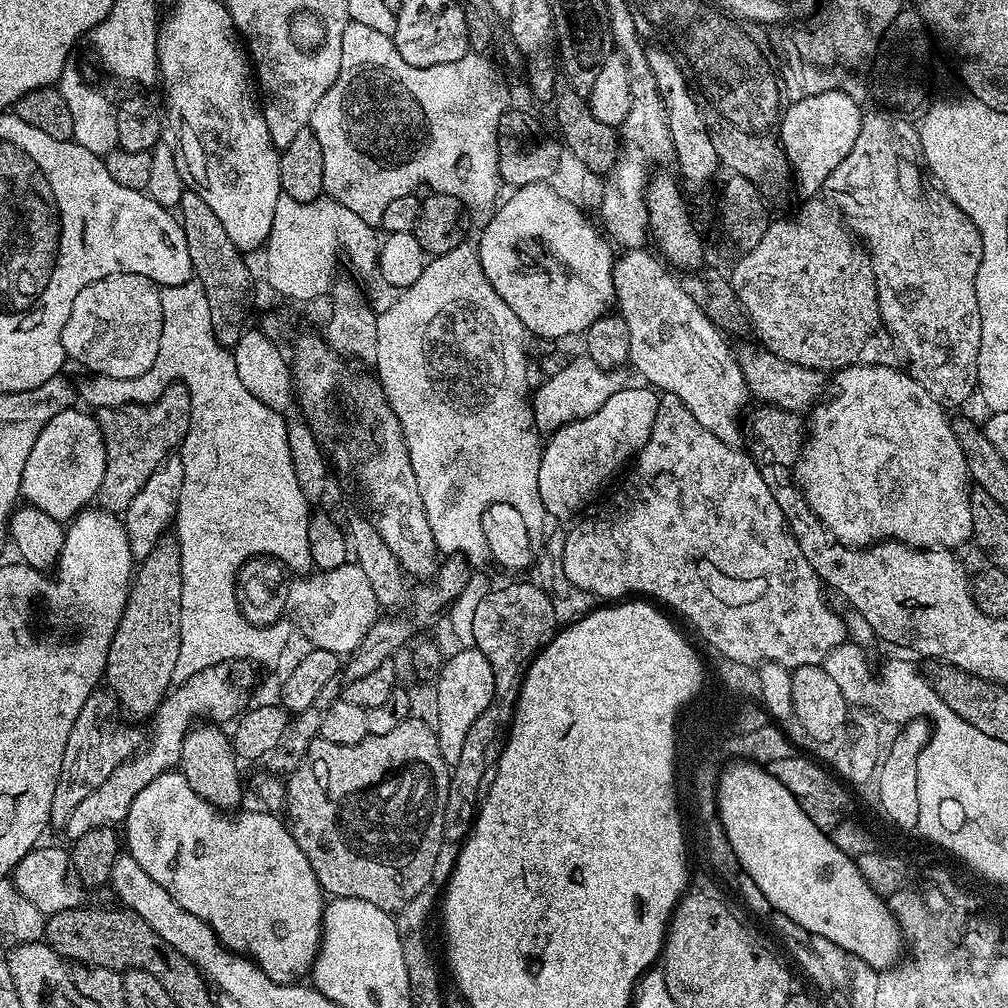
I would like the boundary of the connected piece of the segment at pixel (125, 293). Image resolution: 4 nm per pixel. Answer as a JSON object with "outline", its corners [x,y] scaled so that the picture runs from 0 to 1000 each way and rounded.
{"outline":[[[139,272],[107,273],[82,285],[73,296],[72,307],[60,338],[64,352],[86,368],[113,377],[132,377],[153,363],[161,335],[160,289]]]}

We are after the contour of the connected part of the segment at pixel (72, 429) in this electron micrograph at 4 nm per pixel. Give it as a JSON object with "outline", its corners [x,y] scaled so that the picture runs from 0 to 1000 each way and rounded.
{"outline":[[[72,403],[62,407],[62,411],[54,411],[54,415],[42,423],[38,435],[34,435],[30,454],[26,454],[26,462],[22,466],[20,491],[24,500],[33,500],[38,506],[50,510],[50,514],[67,518],[94,497],[101,482],[101,470],[105,470],[105,442],[101,427],[90,408]]]}

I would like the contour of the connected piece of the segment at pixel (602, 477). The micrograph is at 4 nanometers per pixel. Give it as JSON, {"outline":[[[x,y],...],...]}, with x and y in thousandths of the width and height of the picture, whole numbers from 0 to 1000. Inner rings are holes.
{"outline":[[[618,383],[591,410],[558,423],[539,438],[534,494],[538,494],[538,502],[547,515],[549,512],[552,516],[566,517],[576,507],[574,504],[610,470],[611,463],[622,461],[641,442],[645,427],[649,427],[649,415],[653,415],[656,390],[646,383],[638,384]]]}

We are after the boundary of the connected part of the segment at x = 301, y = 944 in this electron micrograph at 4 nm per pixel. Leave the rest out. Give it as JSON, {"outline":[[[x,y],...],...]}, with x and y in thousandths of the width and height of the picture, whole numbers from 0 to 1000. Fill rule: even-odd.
{"outline":[[[179,765],[163,766],[157,772],[153,772],[149,780],[143,781],[129,800],[127,812],[121,818],[122,828],[127,828],[125,845],[133,851],[133,855],[137,855],[137,859],[141,859],[141,863],[145,863],[145,867],[149,867],[149,871],[153,871],[153,875],[157,875],[157,879],[161,879],[161,883],[165,883],[165,887],[169,887],[169,891],[173,891],[173,895],[177,895],[177,899],[181,899],[181,903],[187,903],[188,907],[192,907],[192,911],[200,911],[200,915],[207,917],[223,940],[229,944],[244,946],[245,950],[260,961],[271,975],[288,976],[305,969],[309,965],[311,954],[313,953],[313,946],[317,942],[317,921],[321,917],[323,886],[318,881],[312,863],[308,863],[308,855],[304,855],[304,847],[300,847],[296,835],[292,835],[285,816],[277,809],[265,804],[242,805],[227,808],[225,805],[213,802],[211,798],[204,796],[204,792],[192,788],[188,776],[185,776],[185,772]]]}

